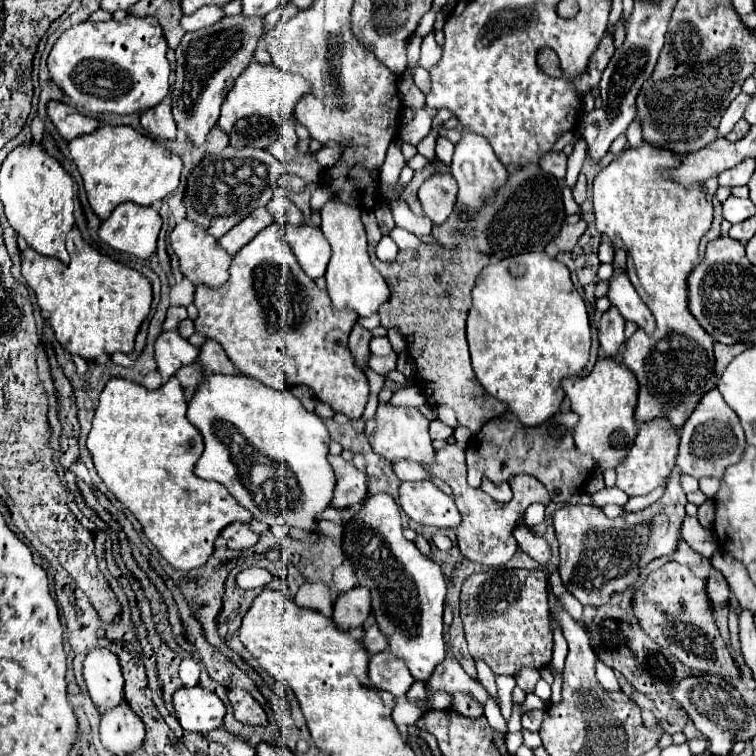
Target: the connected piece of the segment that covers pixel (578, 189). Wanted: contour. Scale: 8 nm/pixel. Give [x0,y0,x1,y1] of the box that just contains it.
[573,173,587,205]

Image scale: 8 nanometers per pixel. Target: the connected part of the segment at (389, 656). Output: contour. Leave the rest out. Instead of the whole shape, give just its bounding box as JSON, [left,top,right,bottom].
[369,651,415,697]

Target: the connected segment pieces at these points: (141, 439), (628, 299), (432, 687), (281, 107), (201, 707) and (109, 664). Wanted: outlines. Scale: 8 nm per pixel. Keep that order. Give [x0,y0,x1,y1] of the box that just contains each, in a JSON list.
[[87,377,251,571],[607,273,655,335],[427,655,489,707],[219,61,311,149],[173,685,227,733],[83,649,123,711]]

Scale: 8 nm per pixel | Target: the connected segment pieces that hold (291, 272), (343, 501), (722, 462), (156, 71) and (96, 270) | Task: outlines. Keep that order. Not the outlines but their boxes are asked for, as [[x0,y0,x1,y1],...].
[[193,223,369,419],[327,457,367,509],[677,389,745,479],[47,15,171,115],[21,227,151,361]]

